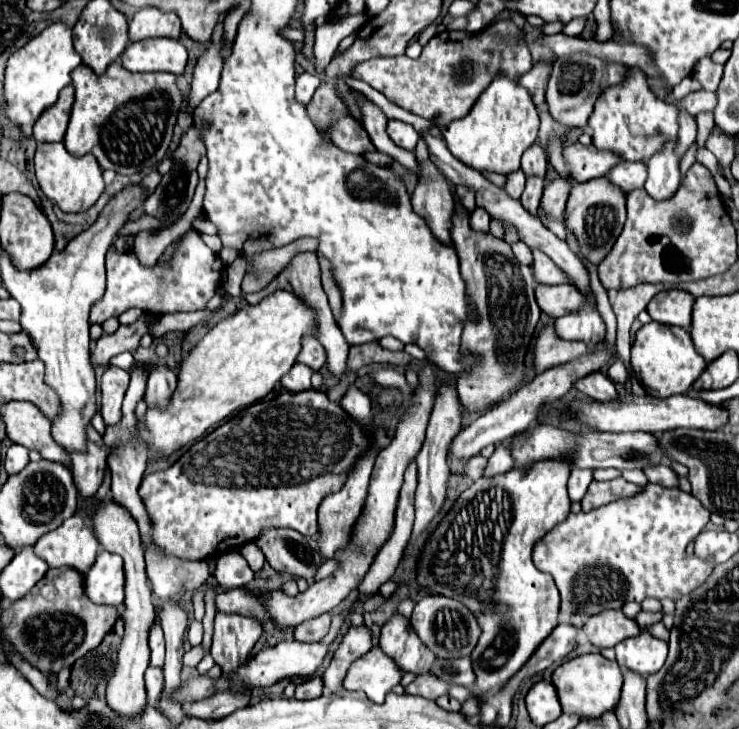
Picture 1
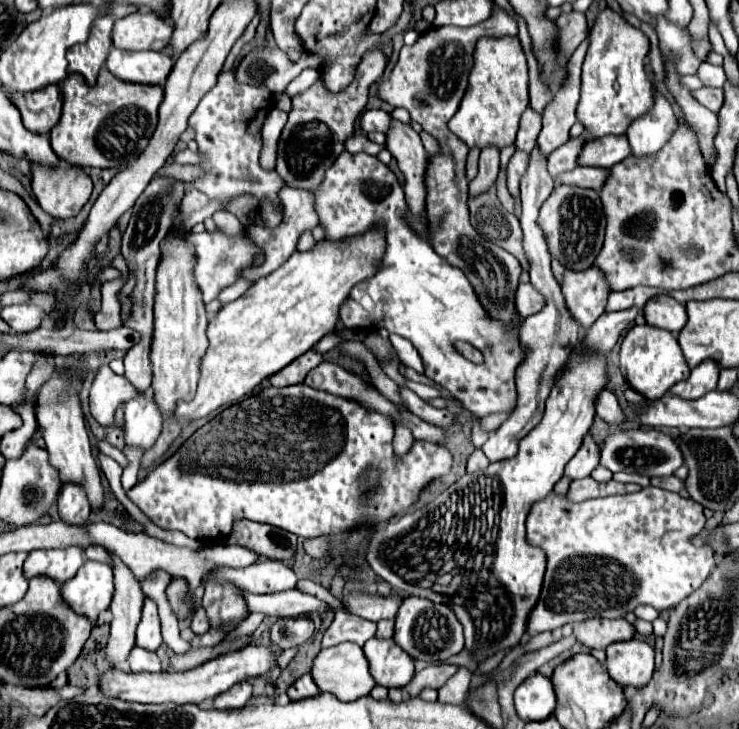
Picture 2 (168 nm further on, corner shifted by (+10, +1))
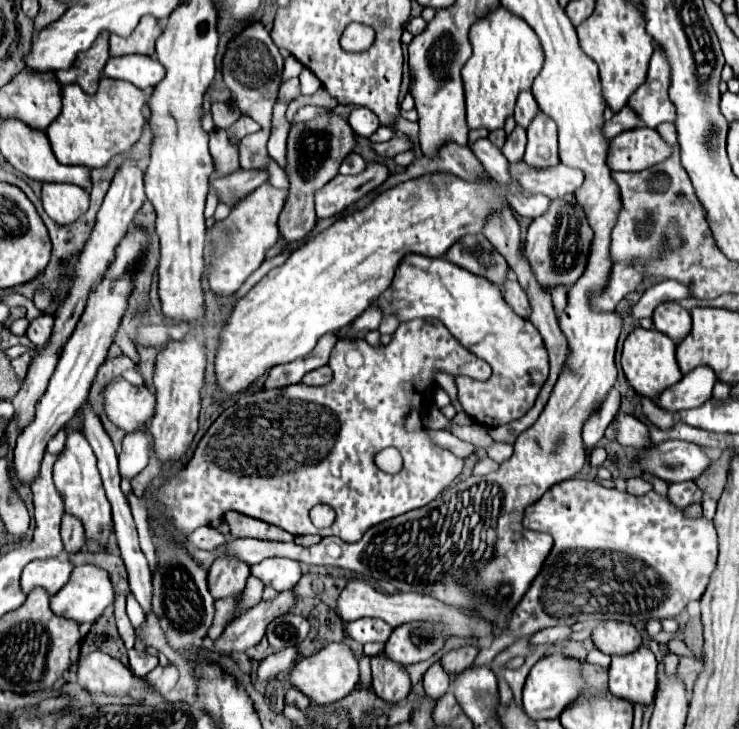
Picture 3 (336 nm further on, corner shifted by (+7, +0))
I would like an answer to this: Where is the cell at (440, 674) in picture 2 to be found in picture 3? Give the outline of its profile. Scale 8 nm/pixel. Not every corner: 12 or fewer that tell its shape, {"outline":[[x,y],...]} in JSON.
{"outline":[[478,648],[452,650],[440,664],[450,676],[472,666]]}

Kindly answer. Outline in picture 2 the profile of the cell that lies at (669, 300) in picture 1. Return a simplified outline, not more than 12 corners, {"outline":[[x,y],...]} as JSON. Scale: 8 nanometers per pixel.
{"outline":[[659,295],[643,307],[649,325],[679,333],[685,305]]}

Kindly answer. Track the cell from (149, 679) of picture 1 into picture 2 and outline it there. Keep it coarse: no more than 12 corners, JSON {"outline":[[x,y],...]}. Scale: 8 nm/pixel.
{"outline":[[135,647],[127,659],[133,673],[159,673],[159,657]]}

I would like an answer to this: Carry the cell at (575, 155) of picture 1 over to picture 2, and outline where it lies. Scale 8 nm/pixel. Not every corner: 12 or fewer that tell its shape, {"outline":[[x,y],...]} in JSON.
{"outline":[[627,135],[589,141],[579,165],[611,169],[627,159]]}

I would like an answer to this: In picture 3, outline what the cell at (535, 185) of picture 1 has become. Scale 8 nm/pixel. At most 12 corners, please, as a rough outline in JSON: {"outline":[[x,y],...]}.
{"outline":[[516,126],[502,154],[512,164],[522,160],[526,130]]}

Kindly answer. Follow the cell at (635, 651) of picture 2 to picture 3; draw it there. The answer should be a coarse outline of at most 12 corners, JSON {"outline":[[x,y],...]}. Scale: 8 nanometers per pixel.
{"outline":[[646,646],[612,656],[610,692],[650,704],[656,656]]}

